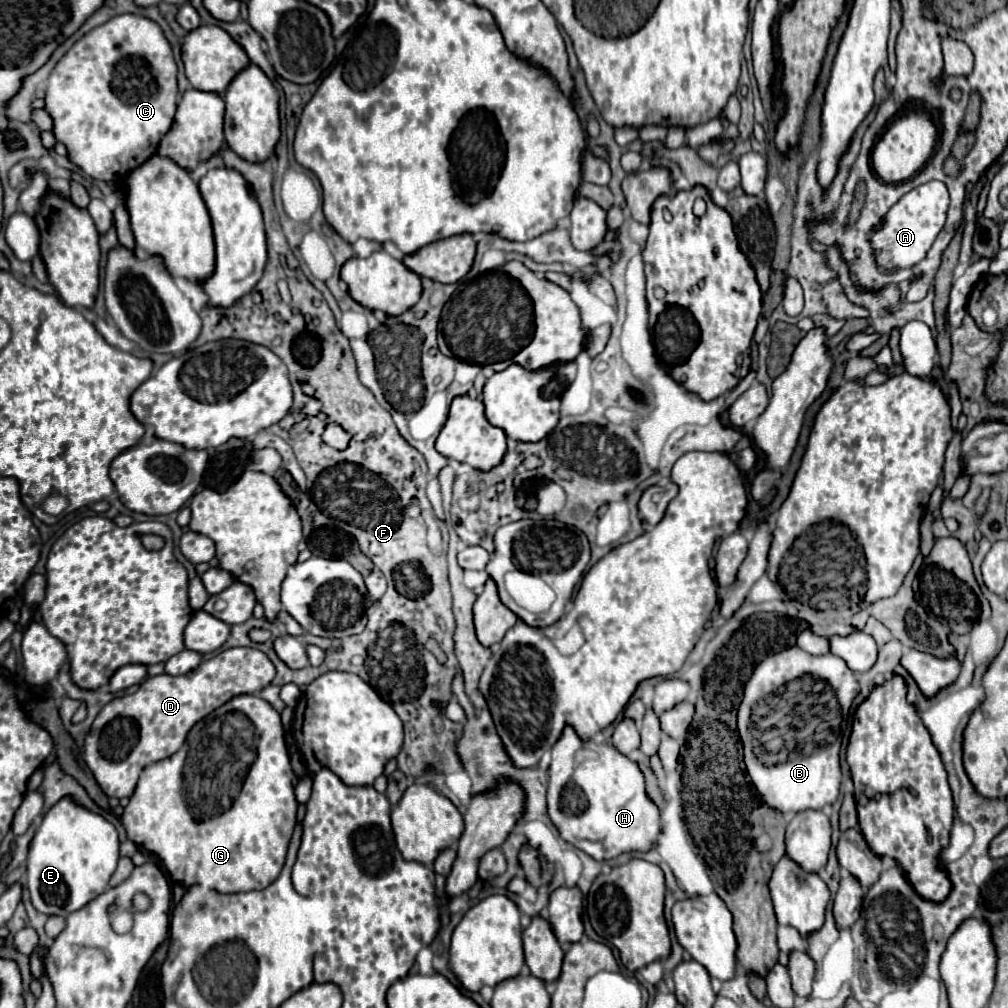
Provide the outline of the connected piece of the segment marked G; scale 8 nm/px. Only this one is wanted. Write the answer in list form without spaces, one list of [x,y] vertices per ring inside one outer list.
[[[240,695],[228,701],[226,705],[222,705],[220,709],[216,709],[206,721],[212,721],[212,725],[244,725],[244,717],[252,721],[252,733],[256,733],[256,761],[252,763],[252,769],[248,771],[248,777],[244,779],[244,789],[240,791],[240,797],[236,797],[230,809],[226,809],[218,817],[197,821],[193,813],[184,805],[182,771],[186,755],[188,755],[188,743],[185,743],[172,757],[152,763],[142,771],[136,791],[130,797],[128,807],[124,809],[122,823],[126,827],[128,839],[156,853],[162,859],[164,867],[168,869],[170,877],[174,881],[184,883],[186,889],[194,883],[200,883],[220,893],[258,891],[258,889],[266,889],[284,867],[288,843],[292,837],[292,829],[296,825],[298,801],[294,795],[294,785],[292,785],[294,773],[290,767],[290,755],[288,755],[286,741],[284,741],[280,713],[268,701],[256,695]]]

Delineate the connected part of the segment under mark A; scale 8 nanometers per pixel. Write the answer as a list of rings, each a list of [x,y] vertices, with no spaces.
[[[928,181],[924,185],[914,187],[896,205],[892,205],[890,211],[884,215],[884,223],[880,225],[878,239],[874,243],[878,267],[886,273],[892,273],[896,269],[908,269],[922,261],[944,227],[949,203],[946,185],[940,181]]]

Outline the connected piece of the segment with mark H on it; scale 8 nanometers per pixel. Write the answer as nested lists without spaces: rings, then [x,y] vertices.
[[[566,725],[562,735],[552,747],[552,763],[548,775],[550,775],[548,815],[556,825],[556,829],[560,831],[560,837],[570,845],[574,845],[576,849],[588,853],[596,861],[604,861],[632,851],[646,853],[656,845],[662,833],[660,809],[646,793],[644,773],[640,771],[638,763],[622,755],[614,745],[582,739],[574,731],[574,727]]]

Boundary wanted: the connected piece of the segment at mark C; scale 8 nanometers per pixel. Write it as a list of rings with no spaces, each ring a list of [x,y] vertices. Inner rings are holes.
[[[124,13],[92,29],[58,61],[48,79],[46,111],[54,119],[54,135],[68,147],[68,157],[86,175],[118,183],[130,171],[146,163],[158,149],[160,139],[168,133],[178,103],[178,67],[172,45],[162,27],[142,15]]]

